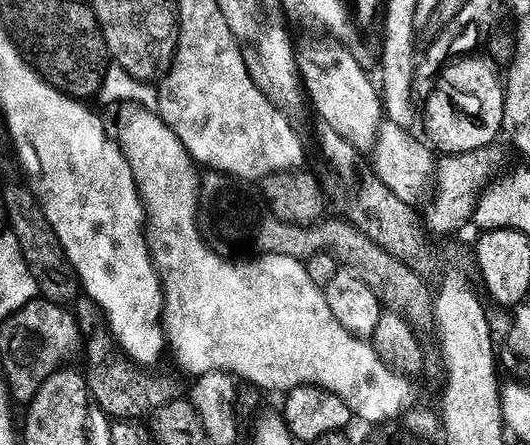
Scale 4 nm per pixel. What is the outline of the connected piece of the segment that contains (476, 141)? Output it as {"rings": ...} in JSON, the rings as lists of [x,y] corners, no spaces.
{"rings":[[[482,52],[469,55],[468,57],[472,62],[488,62],[492,66],[492,88],[488,88],[488,82],[484,78],[484,86],[478,92],[480,94],[494,94],[494,116],[492,116],[492,112],[490,112],[490,115],[488,112],[483,112],[479,115],[478,120],[480,122],[478,124],[472,117],[456,108],[455,97],[450,85],[446,83],[437,85],[422,106],[420,138],[432,151],[439,155],[442,153],[442,156],[458,156],[460,153],[484,148],[499,141],[499,138],[503,135],[506,91],[501,65],[493,55]]]}

